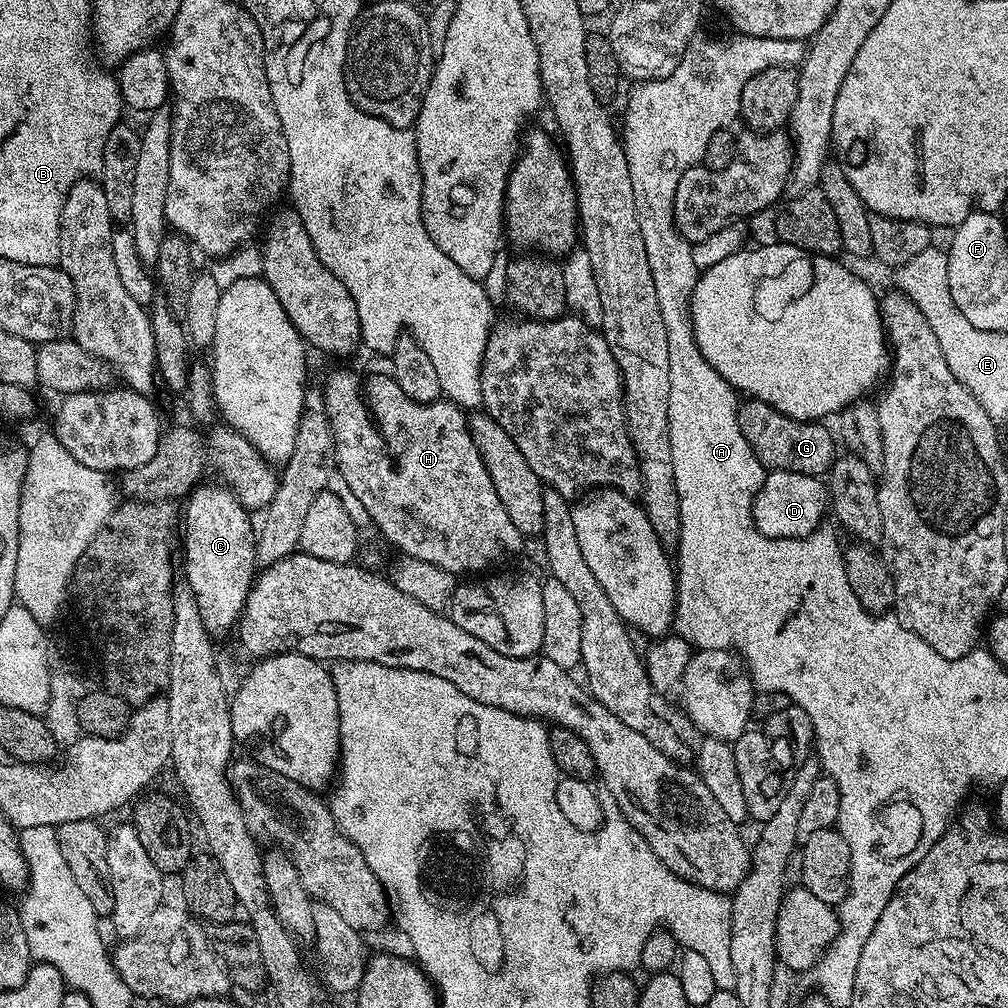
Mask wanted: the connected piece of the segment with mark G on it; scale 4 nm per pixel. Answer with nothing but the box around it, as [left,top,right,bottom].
[738,399,838,477]

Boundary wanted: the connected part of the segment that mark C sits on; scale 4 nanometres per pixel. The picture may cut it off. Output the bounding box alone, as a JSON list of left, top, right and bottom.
[182,483,258,638]

